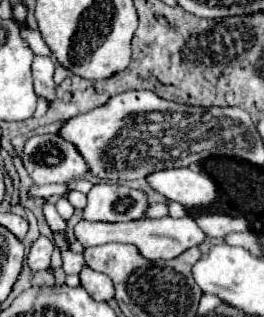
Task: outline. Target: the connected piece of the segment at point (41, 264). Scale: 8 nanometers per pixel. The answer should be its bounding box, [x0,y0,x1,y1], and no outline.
[27,236,55,272]

